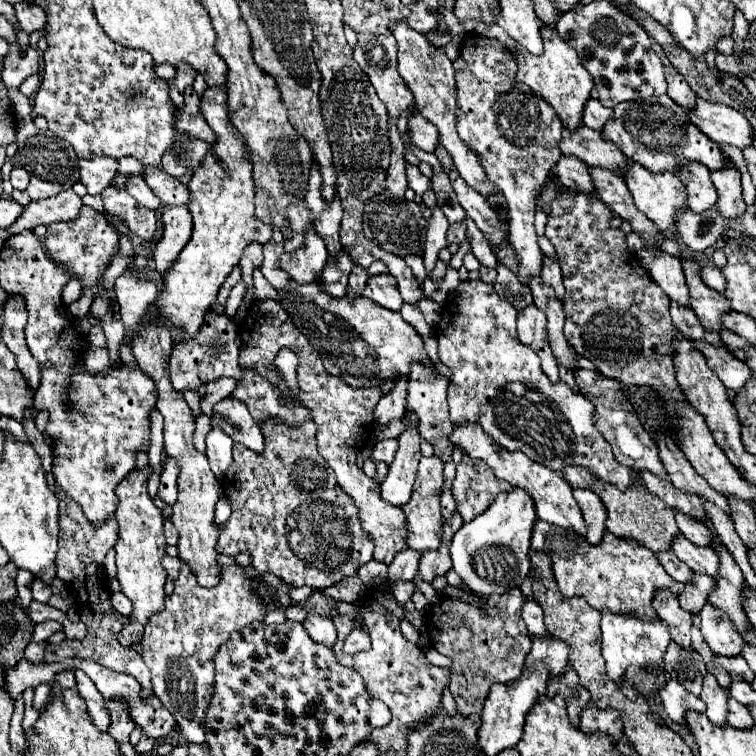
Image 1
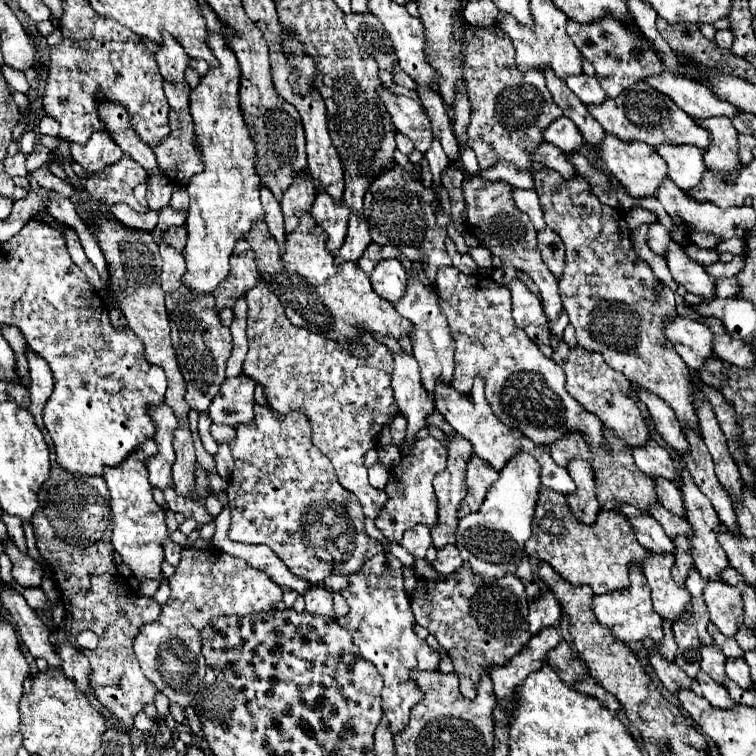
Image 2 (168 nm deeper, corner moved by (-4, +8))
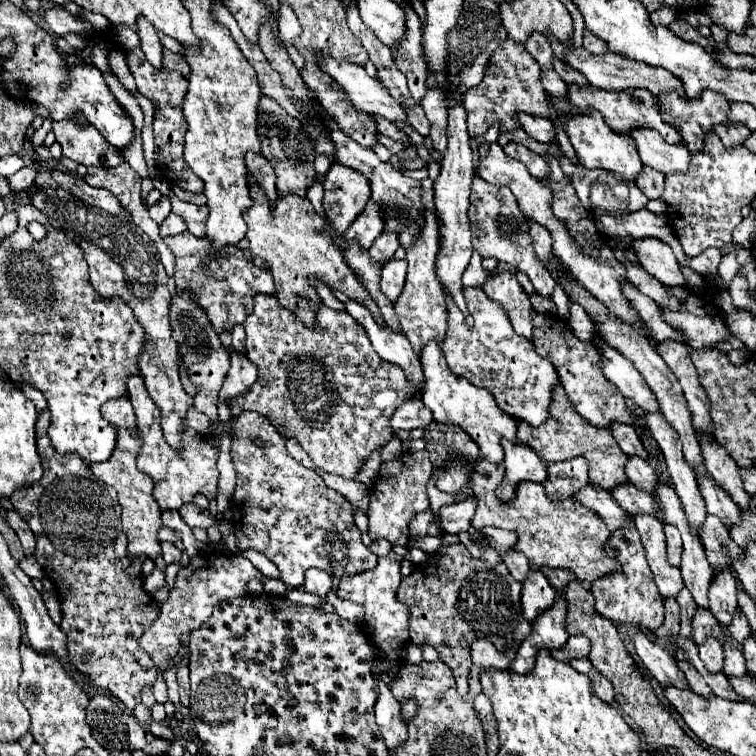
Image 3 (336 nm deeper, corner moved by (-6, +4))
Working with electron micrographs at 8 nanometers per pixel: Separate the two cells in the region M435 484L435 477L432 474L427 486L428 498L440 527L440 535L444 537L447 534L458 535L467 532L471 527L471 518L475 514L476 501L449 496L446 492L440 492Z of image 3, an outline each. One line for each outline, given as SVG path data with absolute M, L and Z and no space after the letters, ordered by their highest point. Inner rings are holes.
M432 474L430 477L430 480L428 481L428 498L430 500L430 508L433 511L435 515L435 519L439 519L439 512L438 510L441 509L442 506L446 506L447 504L453 504L456 503L457 499L454 496L449 496L449 494L446 494L446 492L440 492L435 487L435 477Z
M457 499L456 503L442 506L437 520L440 535L460 534L471 527L471 518L475 514L476 501L474 499Z

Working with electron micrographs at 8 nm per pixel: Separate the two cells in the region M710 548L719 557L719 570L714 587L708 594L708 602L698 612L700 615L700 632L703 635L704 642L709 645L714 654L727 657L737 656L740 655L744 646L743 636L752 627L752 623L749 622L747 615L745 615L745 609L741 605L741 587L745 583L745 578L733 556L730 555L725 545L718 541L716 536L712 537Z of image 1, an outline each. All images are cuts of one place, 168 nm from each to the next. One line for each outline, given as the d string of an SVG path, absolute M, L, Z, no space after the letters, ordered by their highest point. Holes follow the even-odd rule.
M716 536L712 537L710 548L719 557L719 570L714 587L708 594L708 601L713 607L726 612L730 620L735 623L739 634L744 636L746 631L752 627L752 623L749 622L745 609L741 605L741 587L745 583L743 572Z
M708 601L698 614L701 635L714 654L727 657L740 655L744 646L743 635L739 634L726 612L713 607Z

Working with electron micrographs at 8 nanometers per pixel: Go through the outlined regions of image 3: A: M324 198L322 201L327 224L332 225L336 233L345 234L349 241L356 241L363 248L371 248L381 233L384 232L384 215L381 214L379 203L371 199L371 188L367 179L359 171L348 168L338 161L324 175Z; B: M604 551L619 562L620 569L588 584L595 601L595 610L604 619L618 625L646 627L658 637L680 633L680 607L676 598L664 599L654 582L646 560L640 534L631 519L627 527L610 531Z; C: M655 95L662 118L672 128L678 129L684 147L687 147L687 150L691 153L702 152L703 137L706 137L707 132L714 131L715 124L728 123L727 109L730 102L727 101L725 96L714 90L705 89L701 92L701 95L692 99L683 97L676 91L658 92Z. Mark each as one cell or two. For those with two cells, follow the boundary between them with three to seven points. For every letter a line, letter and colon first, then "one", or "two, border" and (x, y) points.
A: two, border (370, 198), (356, 216), (344, 233)
B: two, border (664, 599), (663, 621), (654, 631)
C: one

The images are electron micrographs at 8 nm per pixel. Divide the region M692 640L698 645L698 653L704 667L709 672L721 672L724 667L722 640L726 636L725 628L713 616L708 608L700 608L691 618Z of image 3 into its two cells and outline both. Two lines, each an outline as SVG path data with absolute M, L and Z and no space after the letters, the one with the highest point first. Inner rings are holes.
M698 607L697 610L695 610L694 616L691 618L691 626L692 640L696 645L703 643L707 635L712 635L719 641L724 640L726 636L725 628L720 626L708 608Z
M707 635L703 643L698 645L698 653L704 667L709 672L721 672L724 667L724 653L722 641Z

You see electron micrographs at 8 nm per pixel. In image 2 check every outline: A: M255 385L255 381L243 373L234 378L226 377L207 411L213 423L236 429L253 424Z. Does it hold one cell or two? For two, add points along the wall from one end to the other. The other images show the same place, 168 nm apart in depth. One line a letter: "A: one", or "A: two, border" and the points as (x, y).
A: one

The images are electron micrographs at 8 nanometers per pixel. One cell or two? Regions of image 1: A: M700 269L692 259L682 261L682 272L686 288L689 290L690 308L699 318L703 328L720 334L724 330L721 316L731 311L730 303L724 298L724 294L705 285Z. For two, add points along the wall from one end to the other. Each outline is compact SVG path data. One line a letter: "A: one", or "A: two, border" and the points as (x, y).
A: one

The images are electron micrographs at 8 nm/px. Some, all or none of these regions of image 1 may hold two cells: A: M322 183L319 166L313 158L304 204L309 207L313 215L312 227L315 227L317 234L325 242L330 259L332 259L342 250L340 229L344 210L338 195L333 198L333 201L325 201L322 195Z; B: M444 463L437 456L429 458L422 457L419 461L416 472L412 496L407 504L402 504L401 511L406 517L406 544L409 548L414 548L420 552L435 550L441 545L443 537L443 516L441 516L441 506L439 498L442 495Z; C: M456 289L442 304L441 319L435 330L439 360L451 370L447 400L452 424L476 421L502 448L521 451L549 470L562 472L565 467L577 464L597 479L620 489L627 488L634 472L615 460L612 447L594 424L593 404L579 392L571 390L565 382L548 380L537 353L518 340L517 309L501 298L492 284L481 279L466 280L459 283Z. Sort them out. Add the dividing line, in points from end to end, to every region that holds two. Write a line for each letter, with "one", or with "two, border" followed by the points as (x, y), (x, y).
A: one
B: one
C: one

